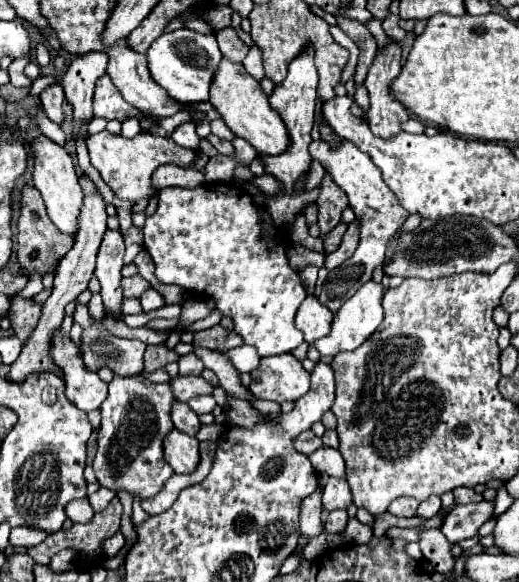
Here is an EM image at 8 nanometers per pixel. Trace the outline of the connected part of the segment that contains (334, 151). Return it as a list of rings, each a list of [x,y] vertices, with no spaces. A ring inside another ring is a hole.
[[[313,140],[309,146],[309,154],[325,168],[325,172],[333,178],[333,182],[347,194],[349,206],[355,210],[355,216],[361,220],[361,242],[355,254],[327,274],[327,280],[323,282],[319,294],[319,302],[325,304],[331,312],[335,312],[349,296],[353,296],[361,288],[361,284],[365,284],[365,280],[371,278],[375,266],[383,264],[389,236],[397,232],[397,228],[405,222],[409,214],[405,212],[405,208],[401,208],[401,204],[397,204],[397,198],[383,182],[381,170],[373,164],[373,160],[365,152],[355,148],[355,144],[349,144],[349,140],[339,140],[337,146],[331,146],[325,140]]]

